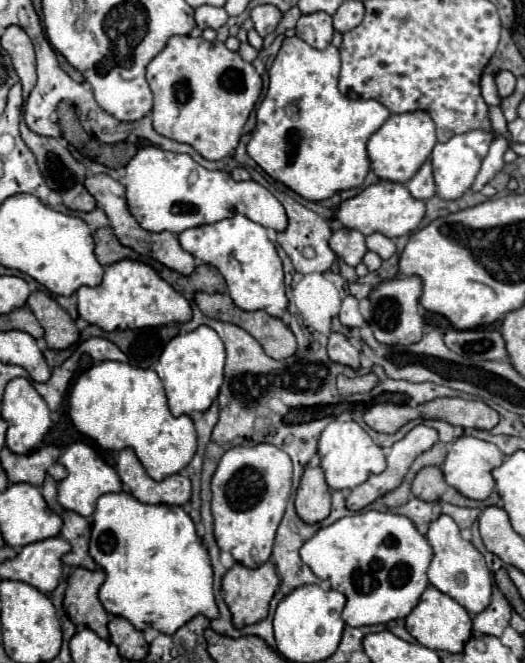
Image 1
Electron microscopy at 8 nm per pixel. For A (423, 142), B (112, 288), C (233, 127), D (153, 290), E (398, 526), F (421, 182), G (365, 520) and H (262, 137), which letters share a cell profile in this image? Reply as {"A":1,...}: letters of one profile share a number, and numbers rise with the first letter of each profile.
{"A":1,"B":2,"C":3,"D":2,"E":4,"F":5,"G":4,"H":6}

